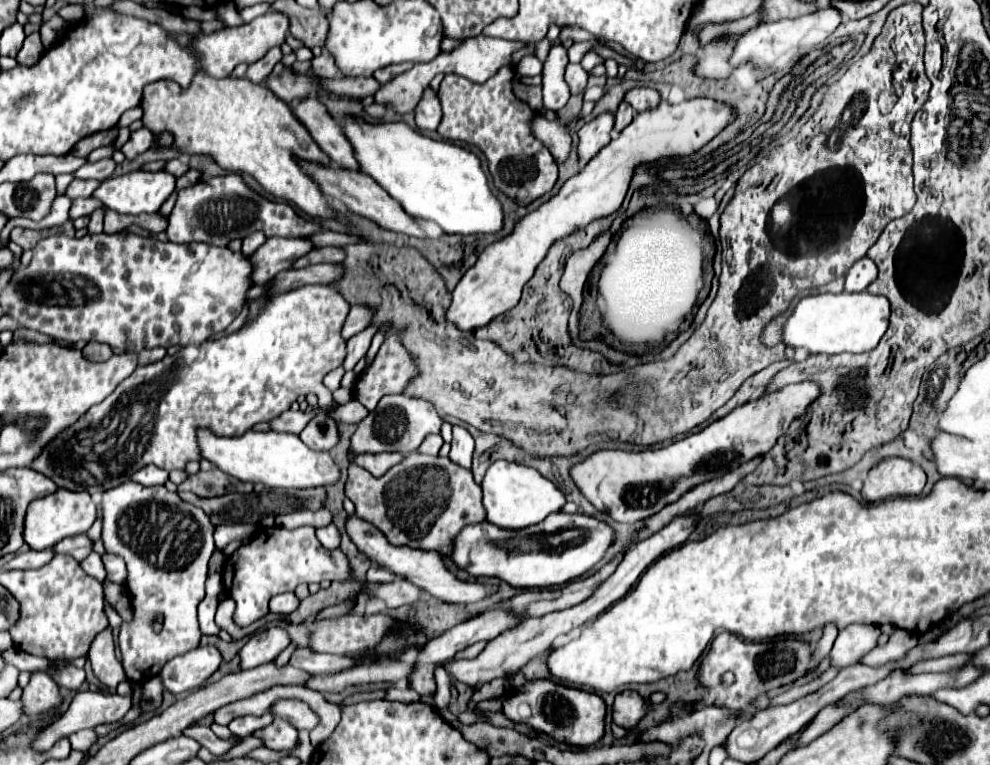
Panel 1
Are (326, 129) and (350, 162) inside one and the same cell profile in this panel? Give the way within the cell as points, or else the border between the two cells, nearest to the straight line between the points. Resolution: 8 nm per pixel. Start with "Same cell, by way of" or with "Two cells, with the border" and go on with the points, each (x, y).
Same cell, by way of (342, 145)

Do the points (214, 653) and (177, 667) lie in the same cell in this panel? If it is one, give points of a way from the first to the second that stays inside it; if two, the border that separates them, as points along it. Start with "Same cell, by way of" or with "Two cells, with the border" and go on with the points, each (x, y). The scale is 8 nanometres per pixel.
Same cell, by way of (208, 660)

